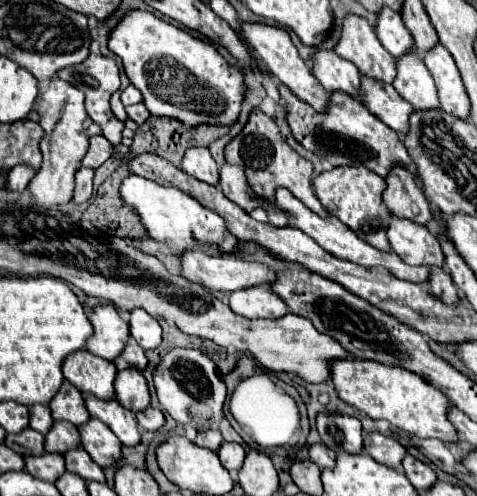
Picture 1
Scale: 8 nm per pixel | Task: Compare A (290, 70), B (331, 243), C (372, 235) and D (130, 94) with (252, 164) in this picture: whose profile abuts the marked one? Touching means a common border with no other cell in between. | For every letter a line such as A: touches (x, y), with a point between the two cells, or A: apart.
A: apart
B: touches (299, 200)
C: touches (317, 196)
D: apart

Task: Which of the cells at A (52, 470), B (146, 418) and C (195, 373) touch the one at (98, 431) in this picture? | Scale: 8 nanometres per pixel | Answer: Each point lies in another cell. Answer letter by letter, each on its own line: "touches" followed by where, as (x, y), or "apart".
A: apart
B: apart
C: apart

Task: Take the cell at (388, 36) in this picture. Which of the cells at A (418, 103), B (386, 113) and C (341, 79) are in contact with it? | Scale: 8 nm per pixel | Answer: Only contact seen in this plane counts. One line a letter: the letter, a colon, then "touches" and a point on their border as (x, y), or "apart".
A: touches (406, 55)
B: apart
C: apart

